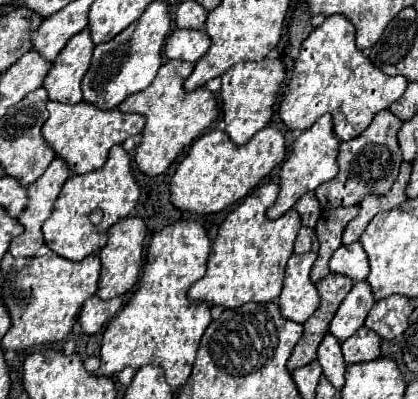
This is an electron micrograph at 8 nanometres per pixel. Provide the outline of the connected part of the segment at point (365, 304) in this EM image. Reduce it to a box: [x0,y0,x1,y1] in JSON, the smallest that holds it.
[330,281,374,341]

